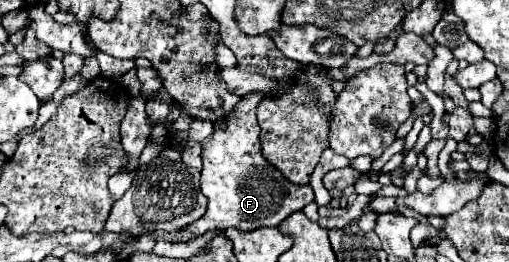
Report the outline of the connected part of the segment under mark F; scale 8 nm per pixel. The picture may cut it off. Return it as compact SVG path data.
M260 93L244 95L228 117L226 133L214 133L214 139L204 145L202 193L208 197L208 211L204 213L204 217L188 225L182 233L154 233L156 239L188 241L210 229L226 231L228 227L238 227L240 231L250 231L254 227L278 225L288 215L314 201L314 191L310 185L292 185L282 173L278 173L276 167L266 163L266 159L262 157L256 123L256 105L260 97Z

